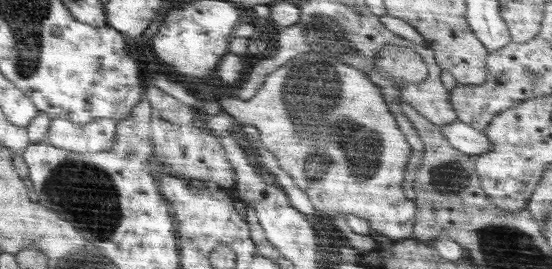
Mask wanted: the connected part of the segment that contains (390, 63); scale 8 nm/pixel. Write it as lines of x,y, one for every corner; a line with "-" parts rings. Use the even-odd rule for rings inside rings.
385,46
379,50
377,54
377,63
370,72
366,74
368,79
374,83
378,88
380,88
380,93
384,97
384,101
394,116
395,121
399,125
399,129
402,134
406,137
408,144
411,145
411,157
408,159
407,168
410,171
403,180
403,191
406,193
408,200
415,200
415,190
413,187
415,172
420,166
421,160
423,159
424,143
422,139
418,136
416,129
412,126
412,123
406,118
406,115
400,110
398,91
396,90
397,85
403,83
419,83
422,82
427,77
427,64
424,59
411,48
406,48
405,46

